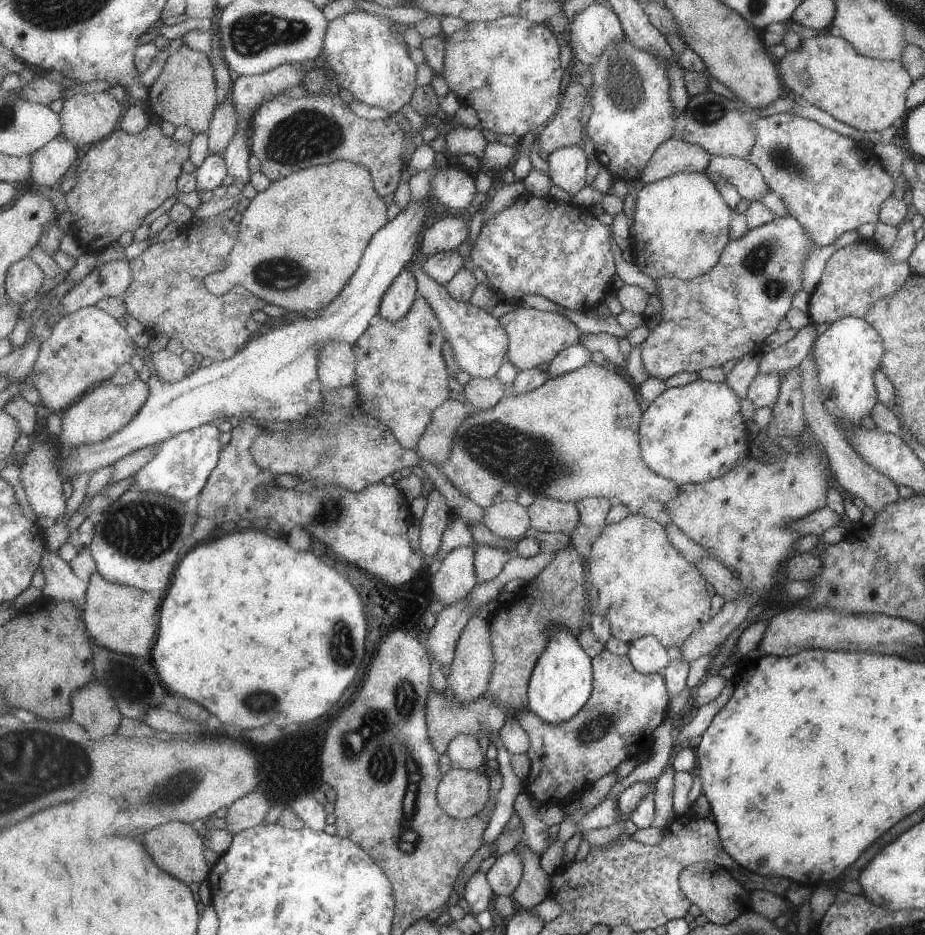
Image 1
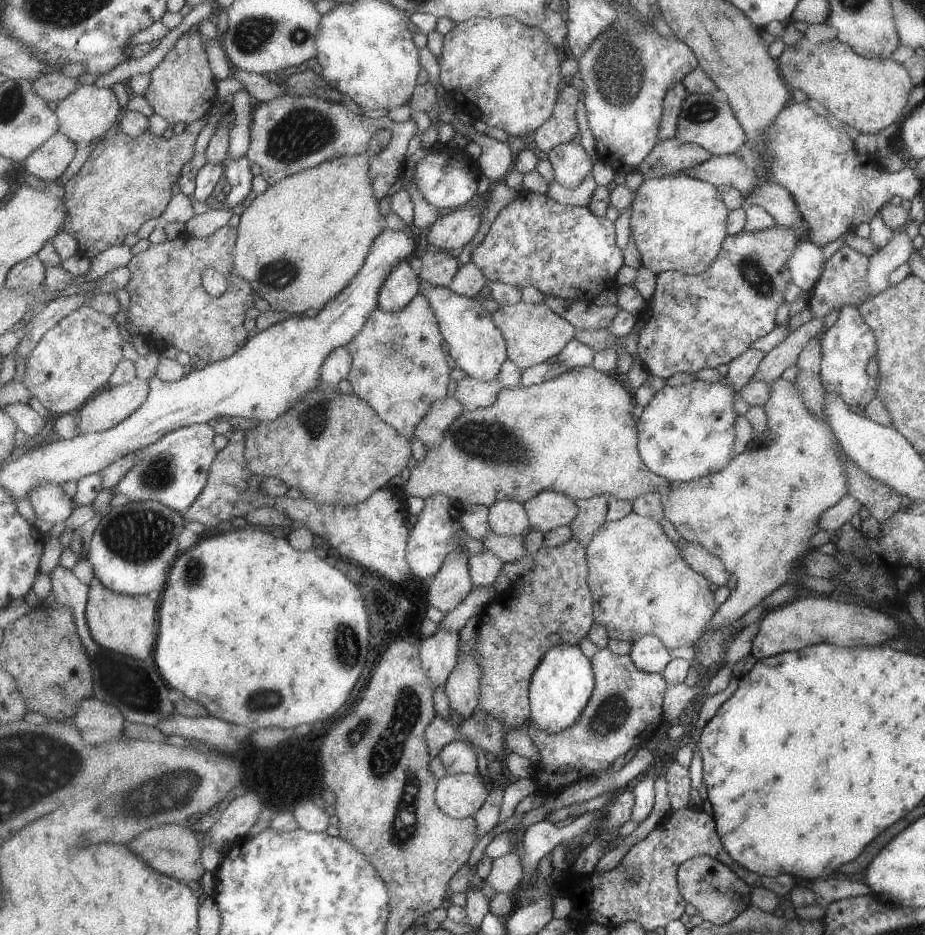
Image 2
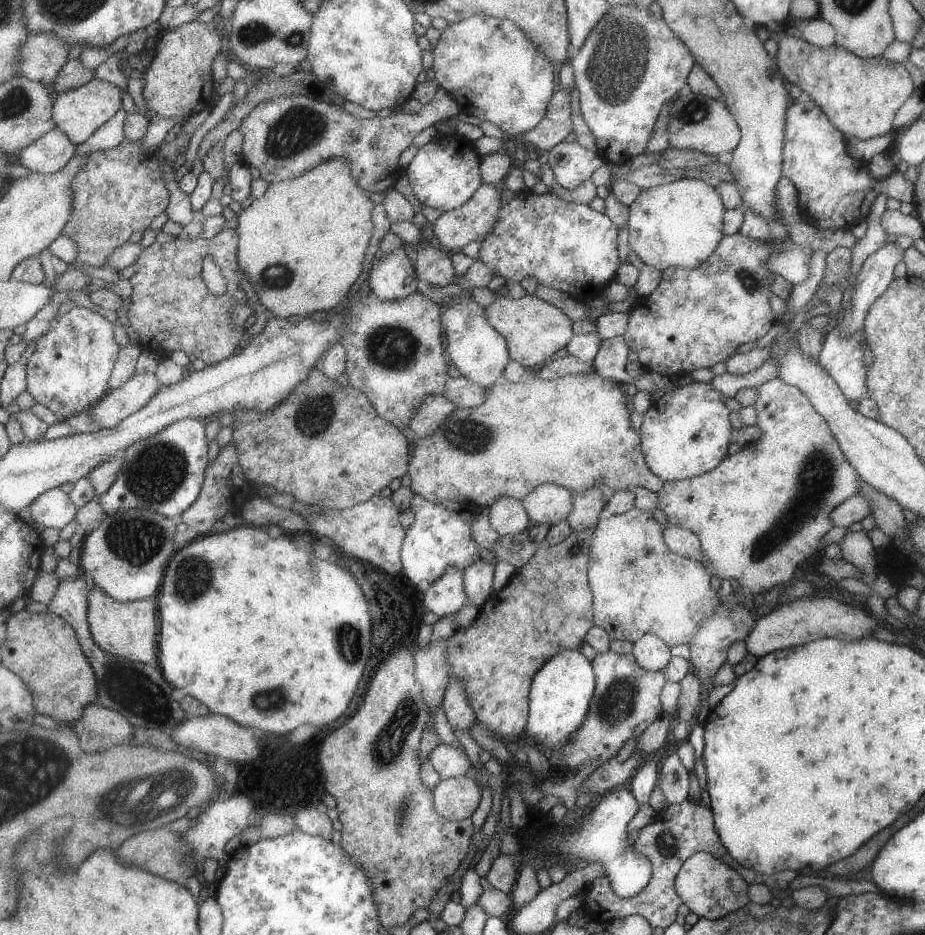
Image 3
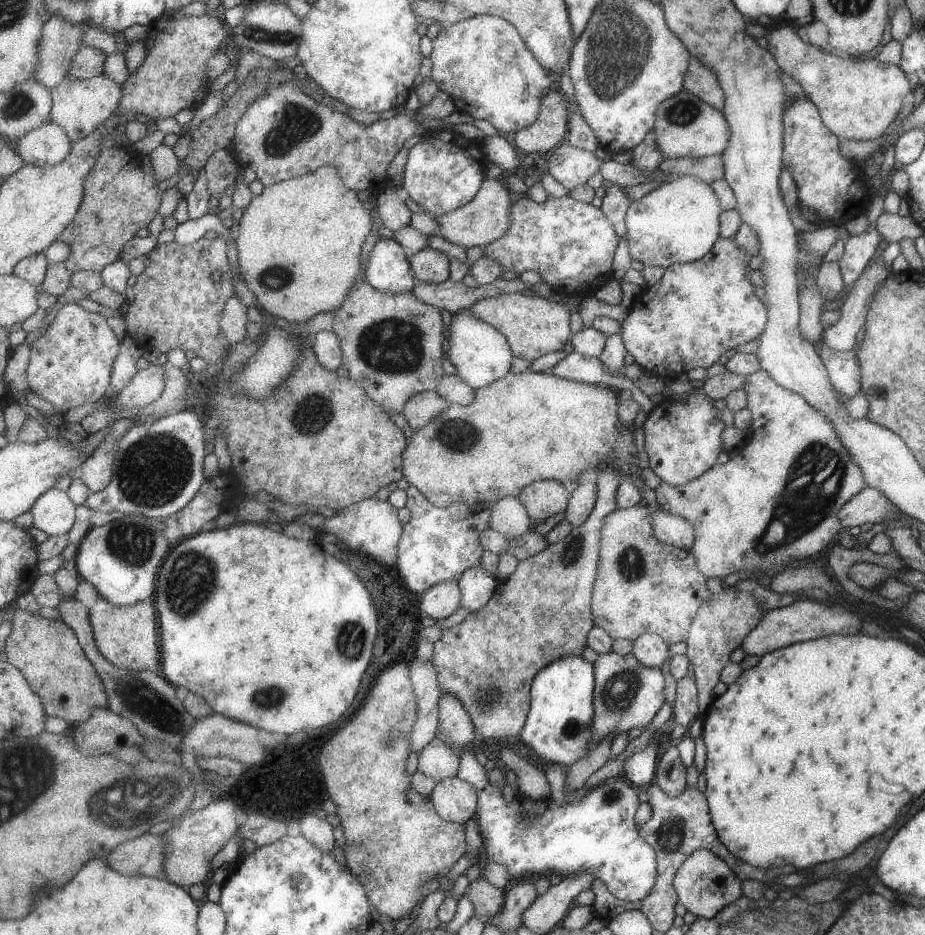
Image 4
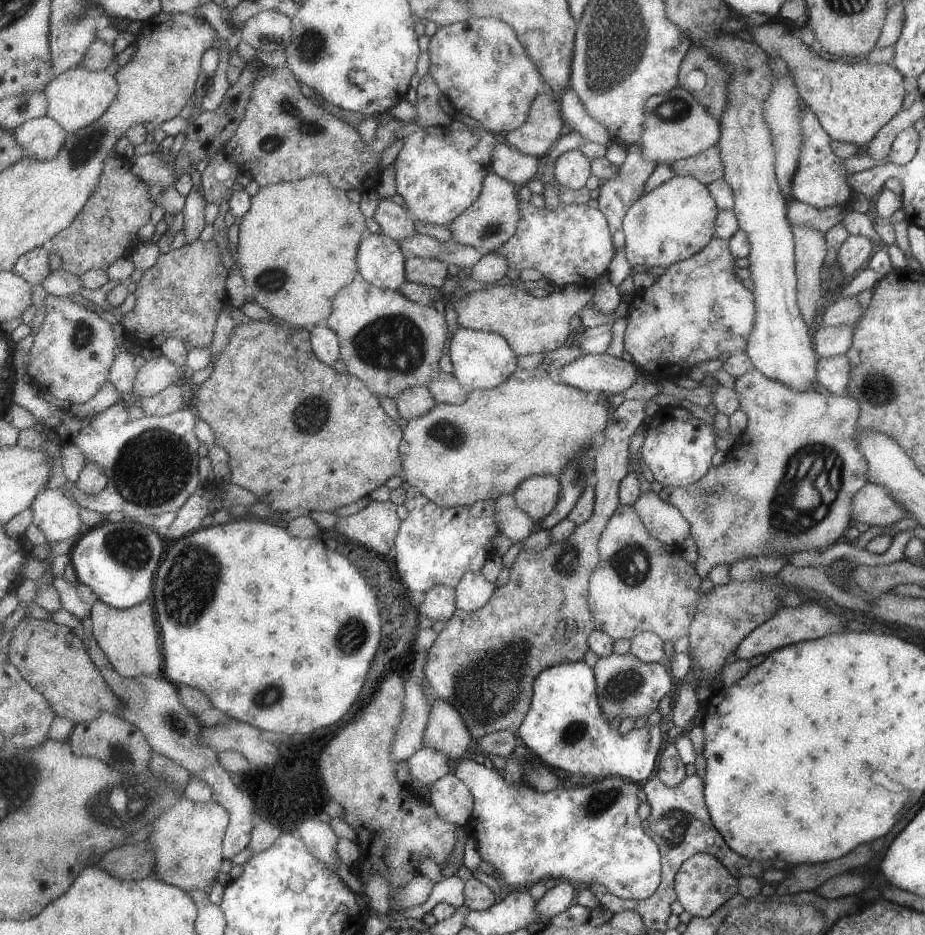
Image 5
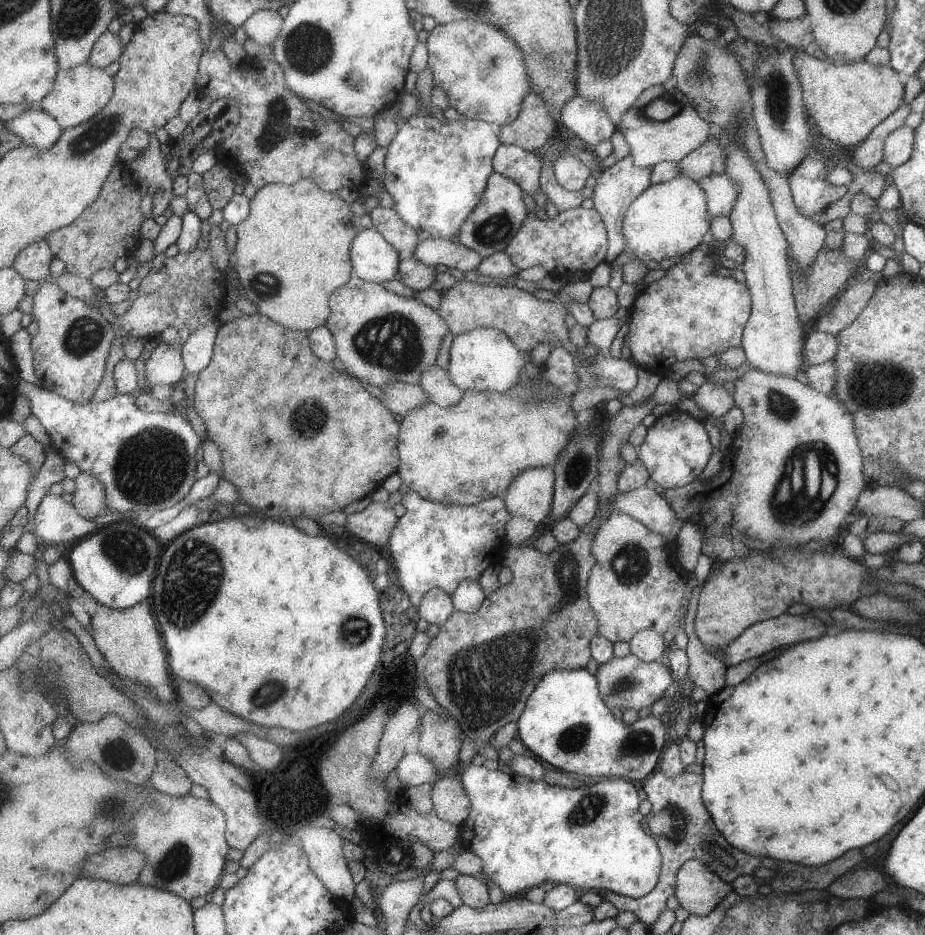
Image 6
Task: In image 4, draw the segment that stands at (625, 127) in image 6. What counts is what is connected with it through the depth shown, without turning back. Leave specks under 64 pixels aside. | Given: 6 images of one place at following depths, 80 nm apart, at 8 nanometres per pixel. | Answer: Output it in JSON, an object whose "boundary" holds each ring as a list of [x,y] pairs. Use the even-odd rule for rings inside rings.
{"boundary":[[[685,90],[666,98],[656,109],[656,120],[652,130],[656,136],[657,148],[664,158],[696,159],[712,154],[721,154],[731,138],[727,118],[715,107],[703,102],[697,95]]]}

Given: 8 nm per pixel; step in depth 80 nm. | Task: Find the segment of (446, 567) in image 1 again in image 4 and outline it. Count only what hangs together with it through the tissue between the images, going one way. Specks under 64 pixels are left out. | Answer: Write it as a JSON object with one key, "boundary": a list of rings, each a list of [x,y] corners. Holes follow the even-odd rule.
{"boundary":[[[443,581],[430,589],[427,589],[425,593],[420,595],[419,610],[421,615],[427,615],[433,619],[447,618],[450,614],[455,612],[455,609],[460,604],[460,590],[458,584],[455,581]]]}

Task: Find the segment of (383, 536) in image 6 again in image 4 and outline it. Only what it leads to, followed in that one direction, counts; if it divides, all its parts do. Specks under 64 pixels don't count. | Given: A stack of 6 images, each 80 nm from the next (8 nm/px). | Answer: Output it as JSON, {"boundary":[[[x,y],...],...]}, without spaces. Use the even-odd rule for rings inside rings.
{"boundary":[[[371,497],[356,502],[349,508],[336,512],[332,517],[325,519],[319,535],[331,533],[349,548],[360,554],[367,554],[374,560],[381,560],[389,566],[397,566],[399,556],[399,540],[403,536],[405,526],[399,520],[399,510],[388,501]]]}

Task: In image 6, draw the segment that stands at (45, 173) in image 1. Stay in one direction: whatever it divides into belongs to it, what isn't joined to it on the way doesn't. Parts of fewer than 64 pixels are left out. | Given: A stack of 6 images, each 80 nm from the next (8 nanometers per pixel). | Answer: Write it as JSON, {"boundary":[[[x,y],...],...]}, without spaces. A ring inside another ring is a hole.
{"boundary":[[[40,106],[30,108],[25,114],[14,118],[7,126],[23,140],[28,147],[48,151],[58,143],[64,128],[59,121]]]}

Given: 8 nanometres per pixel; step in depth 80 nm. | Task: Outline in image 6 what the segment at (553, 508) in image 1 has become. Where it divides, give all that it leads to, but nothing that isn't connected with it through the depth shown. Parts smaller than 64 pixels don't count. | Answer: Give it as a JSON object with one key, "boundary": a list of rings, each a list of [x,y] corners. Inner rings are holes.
{"boundary":[[[535,467],[518,475],[502,495],[511,517],[520,516],[539,524],[554,498],[554,471],[551,467]]]}

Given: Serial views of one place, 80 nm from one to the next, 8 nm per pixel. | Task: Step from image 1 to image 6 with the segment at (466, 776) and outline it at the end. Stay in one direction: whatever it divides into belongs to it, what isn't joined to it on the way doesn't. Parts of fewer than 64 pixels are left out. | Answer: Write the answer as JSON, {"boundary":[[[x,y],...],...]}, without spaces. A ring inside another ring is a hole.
{"boundary":[[[458,776],[443,777],[433,784],[434,811],[448,823],[461,825],[470,813],[470,799]]]}

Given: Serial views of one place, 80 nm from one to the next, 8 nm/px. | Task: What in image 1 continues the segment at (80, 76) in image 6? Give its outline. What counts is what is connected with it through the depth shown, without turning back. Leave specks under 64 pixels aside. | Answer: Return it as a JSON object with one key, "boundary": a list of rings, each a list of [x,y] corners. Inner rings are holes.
{"boundary":[[[109,92],[71,95],[64,100],[64,107],[60,112],[62,133],[85,150],[114,133],[119,128],[123,116],[123,104]]]}

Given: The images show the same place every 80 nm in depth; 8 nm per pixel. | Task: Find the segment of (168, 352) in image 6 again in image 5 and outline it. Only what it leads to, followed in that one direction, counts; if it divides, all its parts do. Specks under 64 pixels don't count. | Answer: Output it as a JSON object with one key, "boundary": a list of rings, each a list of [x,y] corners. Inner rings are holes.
{"boundary":[[[163,355],[147,361],[138,372],[136,388],[132,390],[130,399],[152,397],[163,392],[179,380],[183,368],[175,366]]]}

